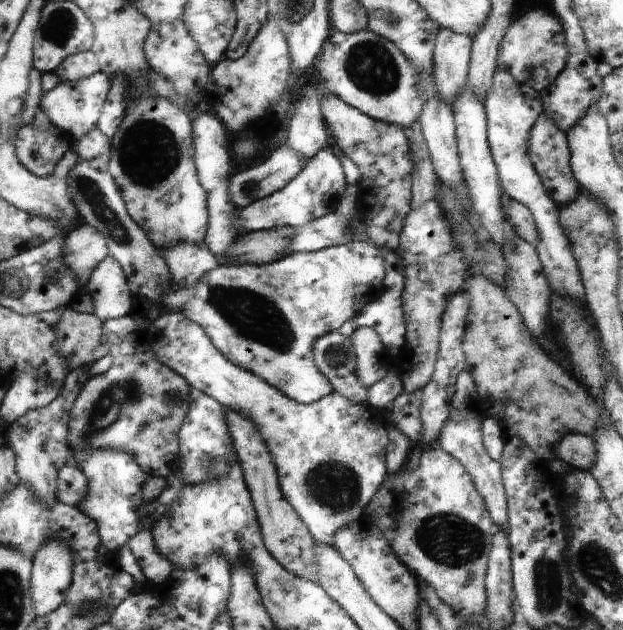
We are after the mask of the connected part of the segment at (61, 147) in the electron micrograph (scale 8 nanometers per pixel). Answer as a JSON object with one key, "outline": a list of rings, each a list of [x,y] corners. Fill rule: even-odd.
{"outline":[[[40,109],[31,123],[16,131],[16,137],[18,162],[37,177],[47,177],[73,143]]]}

